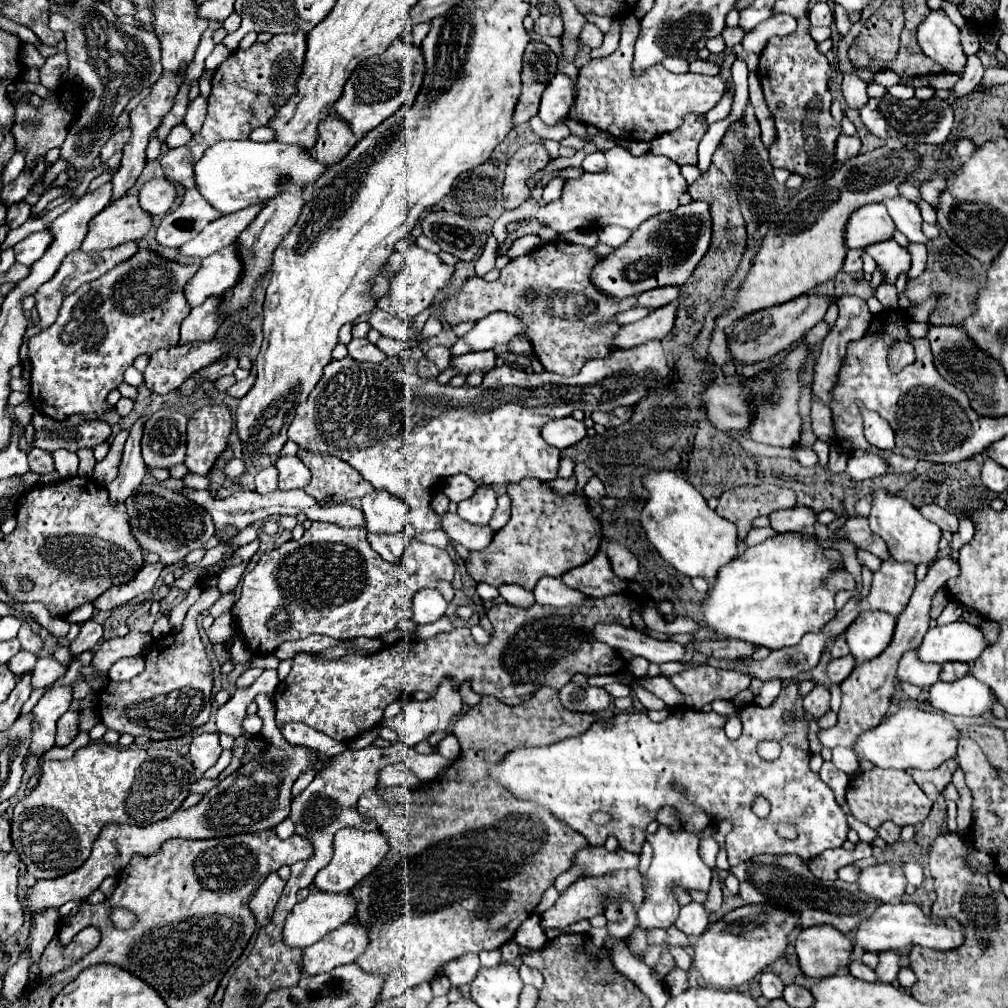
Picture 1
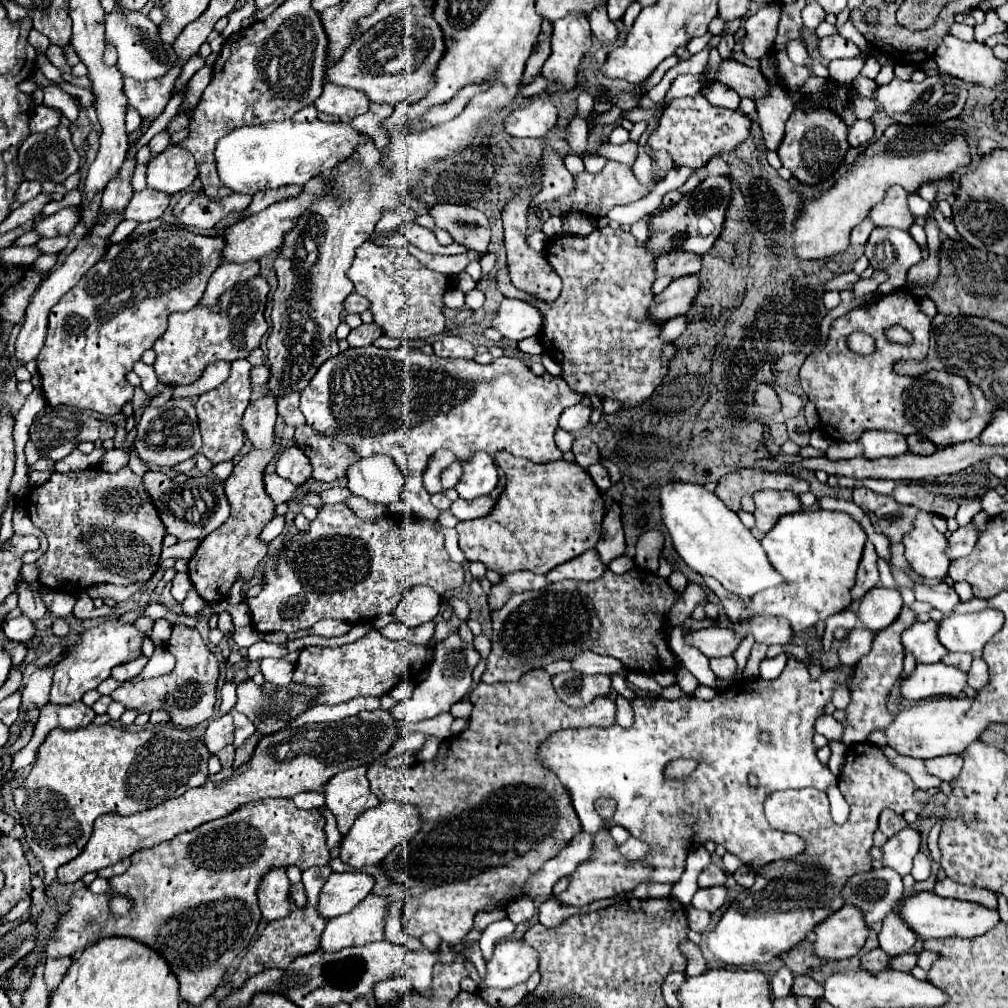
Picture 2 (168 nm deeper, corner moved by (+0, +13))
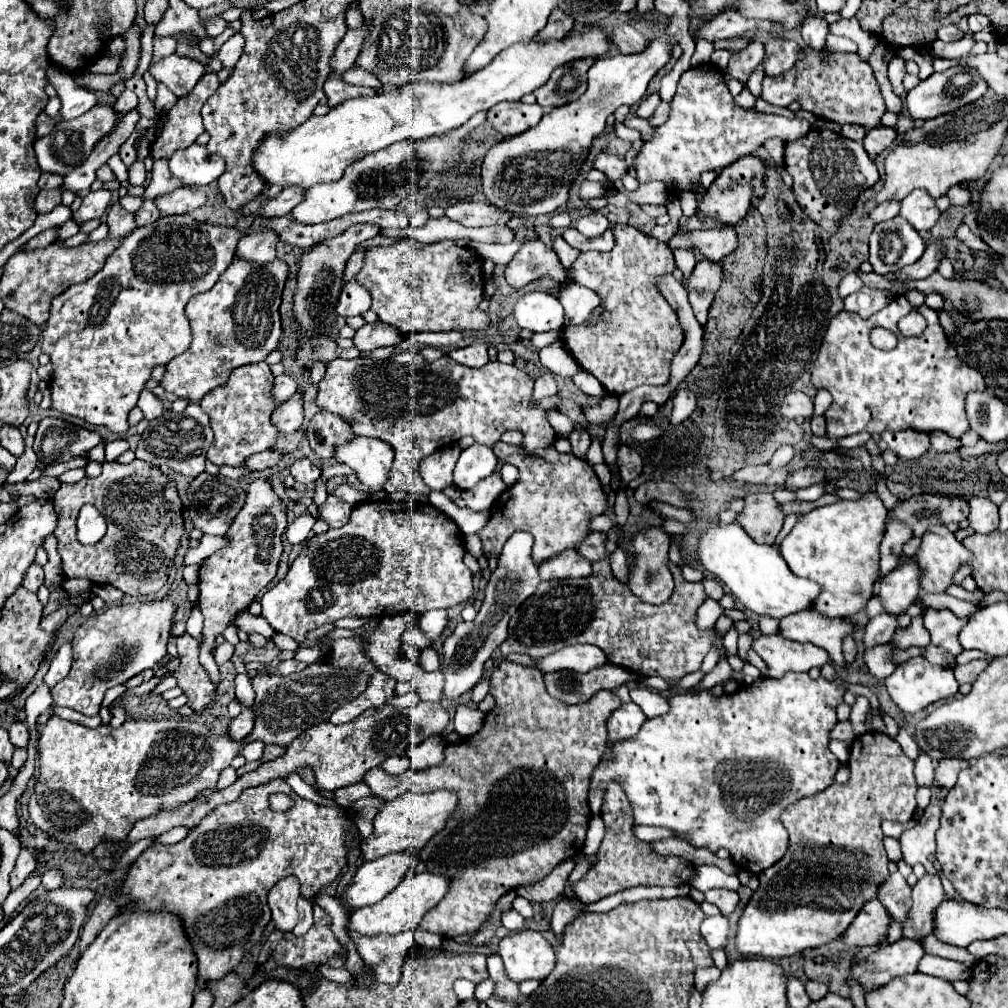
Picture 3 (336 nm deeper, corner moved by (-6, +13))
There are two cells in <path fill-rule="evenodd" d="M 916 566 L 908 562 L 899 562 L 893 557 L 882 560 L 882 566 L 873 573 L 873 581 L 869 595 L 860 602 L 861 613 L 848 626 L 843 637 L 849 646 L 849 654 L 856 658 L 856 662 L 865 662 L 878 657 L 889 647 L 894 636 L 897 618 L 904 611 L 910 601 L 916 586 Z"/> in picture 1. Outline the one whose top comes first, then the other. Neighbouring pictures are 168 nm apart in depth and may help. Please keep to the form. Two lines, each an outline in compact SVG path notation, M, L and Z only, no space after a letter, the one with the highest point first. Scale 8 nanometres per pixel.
M891 556L882 560L882 566L873 573L869 595L860 602L861 612L885 611L898 618L914 592L915 570L912 563L899 562Z
M864 611L848 626L843 637L849 646L849 654L856 662L878 657L889 647L894 636L897 618L885 611Z

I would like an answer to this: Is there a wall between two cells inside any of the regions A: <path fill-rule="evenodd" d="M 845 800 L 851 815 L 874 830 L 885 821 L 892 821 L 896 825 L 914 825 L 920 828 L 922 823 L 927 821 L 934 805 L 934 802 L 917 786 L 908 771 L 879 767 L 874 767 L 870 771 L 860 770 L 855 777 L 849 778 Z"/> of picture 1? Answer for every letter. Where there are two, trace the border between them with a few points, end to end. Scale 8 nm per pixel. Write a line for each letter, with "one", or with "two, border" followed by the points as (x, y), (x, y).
A: one

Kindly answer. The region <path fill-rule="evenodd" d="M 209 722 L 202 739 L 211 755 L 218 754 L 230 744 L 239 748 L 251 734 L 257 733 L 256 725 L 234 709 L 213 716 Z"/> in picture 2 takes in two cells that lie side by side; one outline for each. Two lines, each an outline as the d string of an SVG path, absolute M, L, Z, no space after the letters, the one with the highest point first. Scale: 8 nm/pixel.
M229 710L229 714L233 716L234 722L234 742L233 746L239 748L239 746L250 737L251 734L257 733L257 728L254 723L252 723L247 716L237 710Z
M228 712L213 716L202 736L205 746L211 755L216 755L222 748L234 742L233 716Z

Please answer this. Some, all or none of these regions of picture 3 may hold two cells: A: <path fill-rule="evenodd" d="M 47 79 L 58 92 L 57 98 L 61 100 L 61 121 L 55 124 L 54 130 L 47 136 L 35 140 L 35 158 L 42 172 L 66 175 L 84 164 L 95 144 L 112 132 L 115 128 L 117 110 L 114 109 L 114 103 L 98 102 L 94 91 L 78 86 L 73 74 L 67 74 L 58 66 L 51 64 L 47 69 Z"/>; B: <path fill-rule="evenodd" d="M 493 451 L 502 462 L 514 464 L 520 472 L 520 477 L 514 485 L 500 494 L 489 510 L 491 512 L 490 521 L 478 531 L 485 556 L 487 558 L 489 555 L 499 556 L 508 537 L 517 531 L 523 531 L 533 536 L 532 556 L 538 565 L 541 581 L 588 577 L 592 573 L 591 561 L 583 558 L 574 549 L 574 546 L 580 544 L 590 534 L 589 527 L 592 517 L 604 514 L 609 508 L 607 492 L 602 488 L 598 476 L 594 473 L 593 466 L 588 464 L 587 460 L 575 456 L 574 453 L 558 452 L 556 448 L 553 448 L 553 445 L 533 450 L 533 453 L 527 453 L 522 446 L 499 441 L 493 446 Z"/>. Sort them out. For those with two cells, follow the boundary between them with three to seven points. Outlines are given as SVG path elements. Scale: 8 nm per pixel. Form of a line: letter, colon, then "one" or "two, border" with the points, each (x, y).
A: two, border (99, 102), (80, 115), (61, 120)
B: two, border (573, 549), (563, 549), (554, 556), (543, 560), (538, 565)

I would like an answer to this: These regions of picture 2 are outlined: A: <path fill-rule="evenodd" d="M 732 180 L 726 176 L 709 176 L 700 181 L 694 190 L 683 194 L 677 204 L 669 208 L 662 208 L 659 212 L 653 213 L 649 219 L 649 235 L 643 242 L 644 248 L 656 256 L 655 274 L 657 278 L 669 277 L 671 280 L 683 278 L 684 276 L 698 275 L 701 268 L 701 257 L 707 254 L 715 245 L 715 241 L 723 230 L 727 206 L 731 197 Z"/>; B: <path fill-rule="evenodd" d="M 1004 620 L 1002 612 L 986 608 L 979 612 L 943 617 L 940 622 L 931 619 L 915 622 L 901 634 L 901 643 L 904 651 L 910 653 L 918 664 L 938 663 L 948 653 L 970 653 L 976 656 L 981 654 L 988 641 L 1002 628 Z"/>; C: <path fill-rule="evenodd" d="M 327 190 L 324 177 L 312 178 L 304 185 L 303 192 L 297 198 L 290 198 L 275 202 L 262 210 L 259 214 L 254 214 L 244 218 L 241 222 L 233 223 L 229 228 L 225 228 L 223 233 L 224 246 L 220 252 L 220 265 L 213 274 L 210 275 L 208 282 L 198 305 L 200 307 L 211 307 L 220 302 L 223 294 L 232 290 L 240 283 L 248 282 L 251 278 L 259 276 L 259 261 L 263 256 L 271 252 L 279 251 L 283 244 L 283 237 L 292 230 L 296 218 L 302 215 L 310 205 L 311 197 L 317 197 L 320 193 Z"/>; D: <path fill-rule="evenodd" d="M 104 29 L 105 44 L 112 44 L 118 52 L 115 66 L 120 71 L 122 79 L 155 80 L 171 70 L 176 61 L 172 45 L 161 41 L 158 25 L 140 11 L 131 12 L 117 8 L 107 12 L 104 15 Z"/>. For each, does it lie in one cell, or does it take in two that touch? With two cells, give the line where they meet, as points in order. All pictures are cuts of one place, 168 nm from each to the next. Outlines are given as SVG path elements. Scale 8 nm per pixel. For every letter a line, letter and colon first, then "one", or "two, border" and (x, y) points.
A: two, border (656, 256), (661, 253), (674, 251), (689, 252), (700, 257)
B: two, border (939, 622), (936, 630), (937, 639), (949, 652)
C: two, border (258, 261), (255, 259), (245, 262), (223, 261), (220, 263)
D: one

